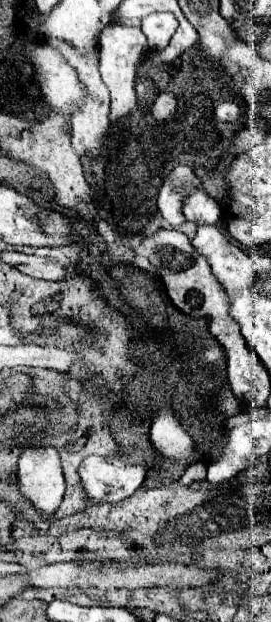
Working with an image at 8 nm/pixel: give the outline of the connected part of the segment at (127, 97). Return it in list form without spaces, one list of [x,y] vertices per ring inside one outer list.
[[[111,23],[103,29],[101,41],[99,41],[99,69],[101,77],[111,93],[111,113],[109,119],[111,123],[121,123],[131,111],[135,111],[137,105],[137,95],[135,95],[135,67],[143,57],[143,51],[147,51],[147,41],[145,35],[141,33],[139,27],[129,27],[129,25],[119,25]]]

